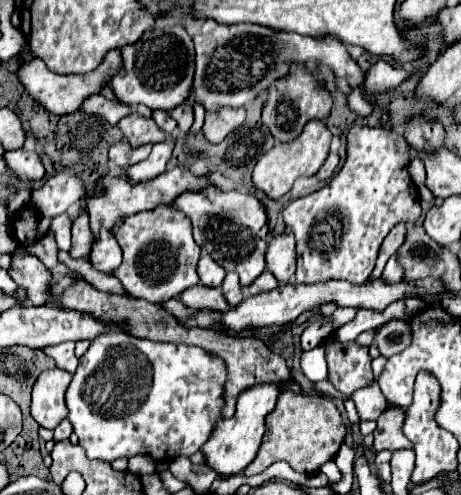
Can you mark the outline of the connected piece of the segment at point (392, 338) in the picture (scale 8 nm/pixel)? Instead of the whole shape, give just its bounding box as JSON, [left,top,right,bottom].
[374,320,412,358]

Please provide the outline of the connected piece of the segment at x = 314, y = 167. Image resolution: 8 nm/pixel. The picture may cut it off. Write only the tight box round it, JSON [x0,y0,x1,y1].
[252,120,332,200]

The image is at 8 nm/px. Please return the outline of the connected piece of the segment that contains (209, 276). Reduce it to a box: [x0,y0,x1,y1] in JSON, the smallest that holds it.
[198,256,224,288]

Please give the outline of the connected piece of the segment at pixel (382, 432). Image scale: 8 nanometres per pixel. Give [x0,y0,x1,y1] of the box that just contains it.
[374,408,412,450]

